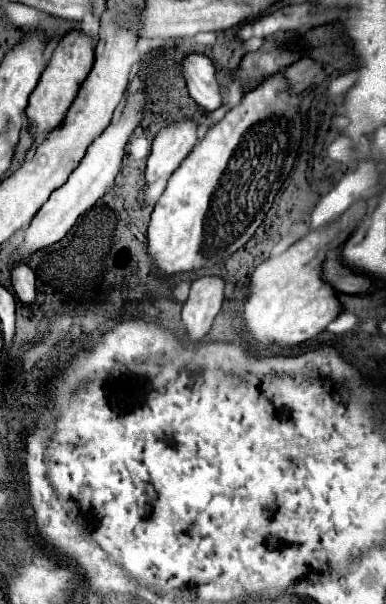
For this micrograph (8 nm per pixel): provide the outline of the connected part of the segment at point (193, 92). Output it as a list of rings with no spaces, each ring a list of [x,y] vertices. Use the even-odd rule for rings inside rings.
[[[187,54],[183,58],[183,78],[187,82],[189,96],[205,110],[213,112],[221,106],[219,84],[215,80],[215,66],[203,54]]]

